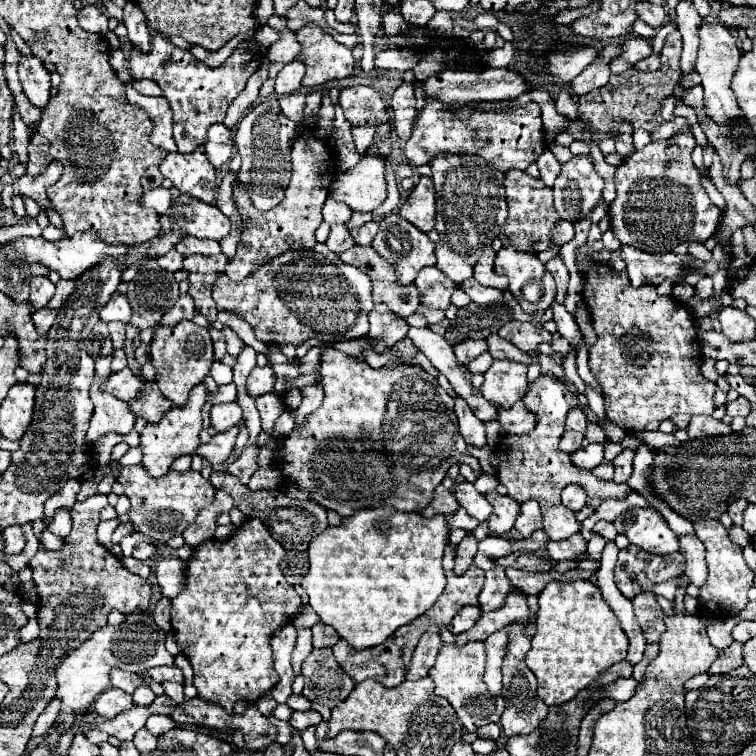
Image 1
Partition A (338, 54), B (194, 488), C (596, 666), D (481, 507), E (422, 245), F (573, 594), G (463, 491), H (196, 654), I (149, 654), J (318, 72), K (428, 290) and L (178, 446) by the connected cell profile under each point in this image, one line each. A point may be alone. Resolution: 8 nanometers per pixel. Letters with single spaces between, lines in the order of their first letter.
A J
B
C F
D G
E
H
I
K
L

